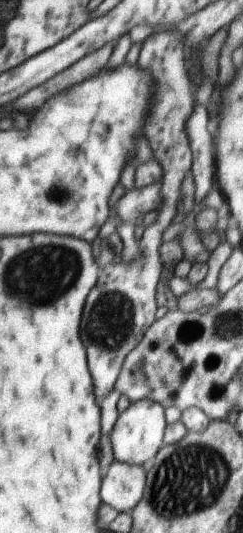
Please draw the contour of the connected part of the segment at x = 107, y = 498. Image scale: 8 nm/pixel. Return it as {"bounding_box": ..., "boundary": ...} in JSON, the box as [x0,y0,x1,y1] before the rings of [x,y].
{"bounding_box":[104,461,148,514],"boundary":[[[114,461],[104,479],[104,503],[119,514],[133,512],[148,489],[148,472],[143,465]]]}

